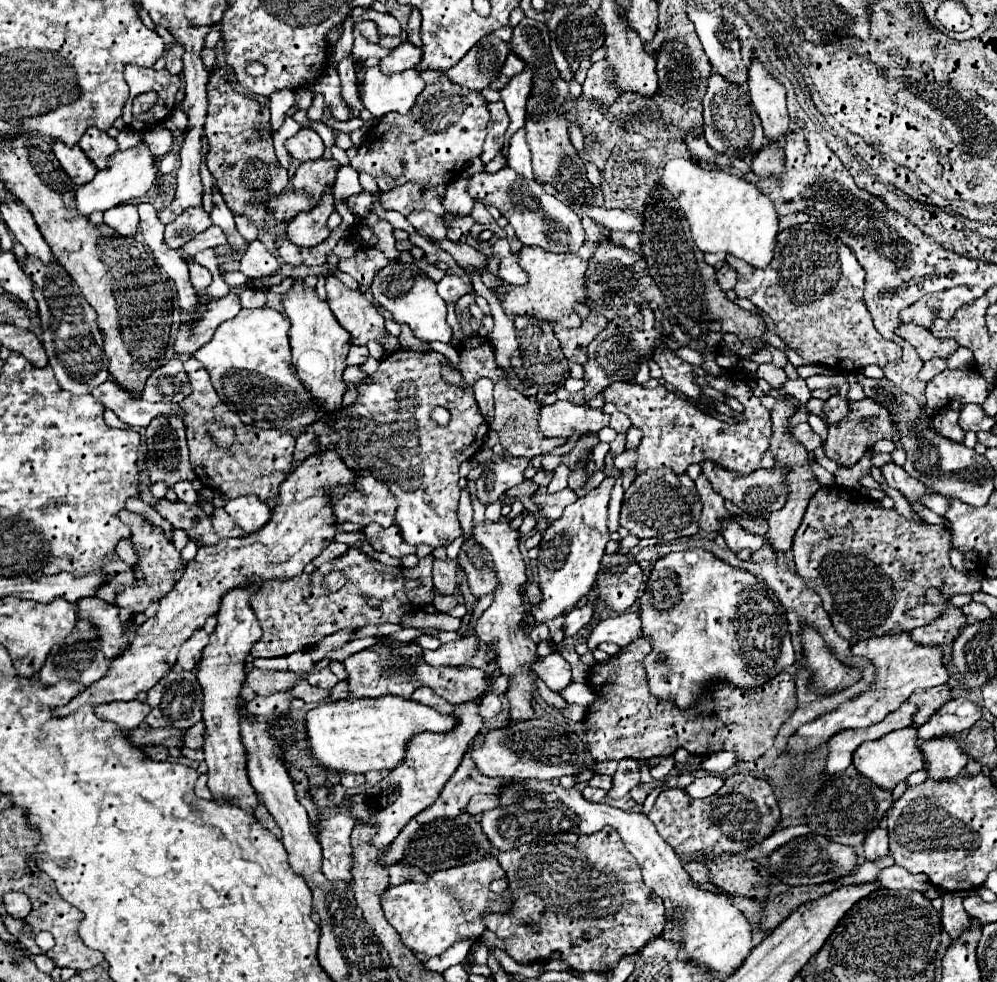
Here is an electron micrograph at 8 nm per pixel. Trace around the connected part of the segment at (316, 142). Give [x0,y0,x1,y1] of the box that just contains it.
[285,128,325,162]

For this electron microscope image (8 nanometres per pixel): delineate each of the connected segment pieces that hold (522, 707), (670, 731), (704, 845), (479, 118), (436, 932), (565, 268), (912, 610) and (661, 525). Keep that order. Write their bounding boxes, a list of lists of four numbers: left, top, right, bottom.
[[473,518,539,724],[583,636,797,762],[649,774,781,862],[351,70,489,194],[381,856,511,958],[499,246,587,328],[793,486,981,644],[621,470,701,542]]

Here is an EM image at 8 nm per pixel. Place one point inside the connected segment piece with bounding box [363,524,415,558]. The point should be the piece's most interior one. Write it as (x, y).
(388, 540)

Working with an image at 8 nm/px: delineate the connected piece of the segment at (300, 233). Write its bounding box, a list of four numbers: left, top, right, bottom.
[287,186,335,246]

